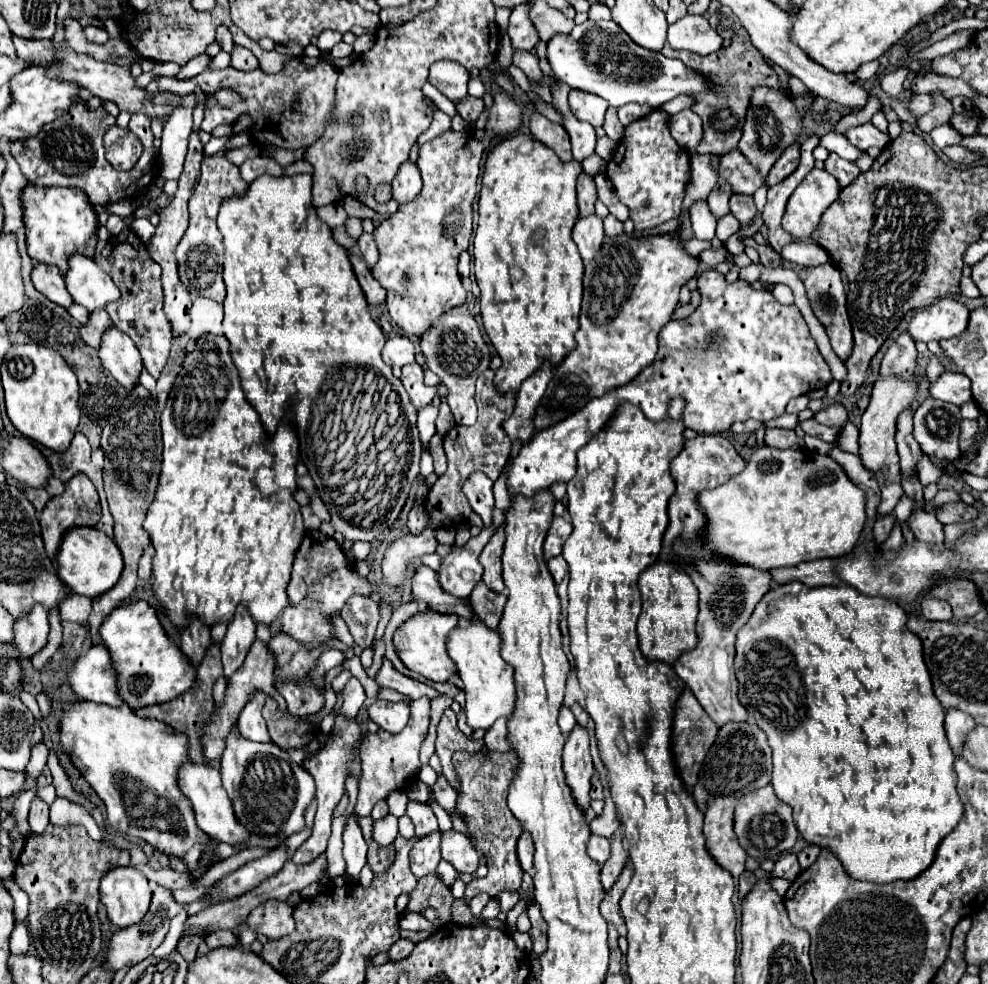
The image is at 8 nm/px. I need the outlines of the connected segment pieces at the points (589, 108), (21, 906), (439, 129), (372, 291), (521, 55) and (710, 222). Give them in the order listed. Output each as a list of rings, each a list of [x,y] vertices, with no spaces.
[[[572,89],[568,95],[568,105],[570,105],[570,111],[574,113],[574,117],[578,121],[586,121],[592,127],[604,125],[604,115],[606,115],[608,103],[602,97]]]
[[[4,879],[4,885],[10,891],[10,895],[14,897],[14,915],[16,915],[16,921],[18,923],[26,921],[26,915],[28,915],[28,895],[12,879]]]
[[[429,98],[427,99],[428,103],[434,107],[433,121],[430,129],[426,129],[424,135],[418,137],[418,141],[416,141],[418,147],[422,147],[424,143],[428,143],[428,141],[432,141],[434,137],[438,137],[438,135],[442,135],[442,133],[446,133],[446,131],[452,129],[452,117],[448,117],[446,113],[442,113]]]
[[[350,253],[350,261],[352,261],[352,267],[356,271],[356,277],[358,277],[360,285],[362,285],[362,291],[364,291],[364,295],[368,299],[368,305],[370,307],[382,307],[384,301],[386,301],[384,287],[374,279],[370,267],[364,265],[364,259],[362,257]]]
[[[530,51],[514,53],[514,65],[520,67],[528,75],[528,79],[540,79],[542,77],[542,71],[538,67],[538,57],[532,55]]]
[[[706,203],[692,205],[690,221],[692,221],[692,229],[694,229],[696,239],[702,239],[702,241],[714,239],[714,235],[716,235],[716,219],[708,211]]]

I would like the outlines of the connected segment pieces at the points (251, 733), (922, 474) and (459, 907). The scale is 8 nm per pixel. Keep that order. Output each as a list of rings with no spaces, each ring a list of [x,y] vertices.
[[[254,691],[250,695],[248,705],[242,709],[242,713],[238,717],[240,733],[252,741],[270,741],[266,723],[262,717],[262,707],[264,707],[266,699],[268,699],[268,695],[264,691]]]
[[[924,455],[924,457],[922,457],[918,463],[919,480],[923,487],[926,487],[931,483],[938,481],[940,476],[943,474],[949,475],[956,479],[960,479],[959,473],[950,474],[946,470],[942,471],[936,468],[929,460],[930,458],[927,455]]]
[[[454,899],[450,913],[452,913],[452,923],[474,925],[474,915],[470,913],[470,909],[468,909],[468,905],[464,902],[464,899]]]

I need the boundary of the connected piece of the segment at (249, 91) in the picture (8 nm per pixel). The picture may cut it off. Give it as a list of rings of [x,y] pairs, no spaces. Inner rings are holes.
[[[294,57],[290,63],[284,65],[280,73],[268,75],[262,69],[256,71],[240,71],[234,67],[226,67],[222,71],[204,71],[200,75],[188,80],[179,80],[175,77],[162,77],[159,91],[172,91],[176,95],[186,95],[193,91],[193,87],[202,87],[204,93],[208,93],[208,105],[202,121],[202,131],[212,131],[214,125],[222,123],[234,123],[240,113],[248,113],[254,119],[254,125],[250,127],[250,135],[256,141],[256,135],[260,141],[266,141],[270,145],[276,145],[280,149],[300,149],[306,145],[312,145],[324,135],[326,121],[332,119],[332,107],[336,101],[336,77],[338,69],[330,65],[324,59],[310,59],[310,57]],[[220,85],[232,85],[232,89],[240,89],[244,93],[244,105],[236,105],[236,109],[224,109],[222,105],[216,105],[212,101],[212,93],[220,89]],[[294,95],[300,99],[300,113],[294,111],[292,101]]]

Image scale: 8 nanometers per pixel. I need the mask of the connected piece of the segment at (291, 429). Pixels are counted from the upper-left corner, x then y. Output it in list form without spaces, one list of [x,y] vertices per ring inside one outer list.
[[[224,335],[216,337],[216,347],[214,349],[196,349],[188,351],[182,363],[182,371],[174,379],[174,387],[168,395],[166,407],[160,417],[160,429],[162,429],[162,441],[164,441],[164,453],[162,453],[162,473],[158,481],[158,491],[156,499],[152,501],[152,507],[148,509],[148,517],[144,521],[144,529],[150,533],[152,545],[156,549],[154,555],[154,569],[152,569],[152,589],[158,601],[166,607],[168,617],[176,627],[184,627],[188,623],[188,615],[198,615],[206,625],[214,625],[218,621],[232,621],[232,615],[236,611],[238,603],[244,603],[254,617],[256,623],[272,623],[276,617],[280,617],[282,609],[288,605],[288,595],[286,587],[290,581],[292,565],[296,551],[304,539],[304,525],[302,525],[302,515],[300,515],[300,505],[294,501],[294,493],[298,491],[296,483],[296,463],[300,457],[298,451],[298,437],[296,437],[296,427],[290,421],[282,421],[276,429],[274,435],[270,435],[260,419],[258,413],[250,407],[246,401],[242,387],[240,387],[240,375],[238,369],[230,357],[230,343]]]

